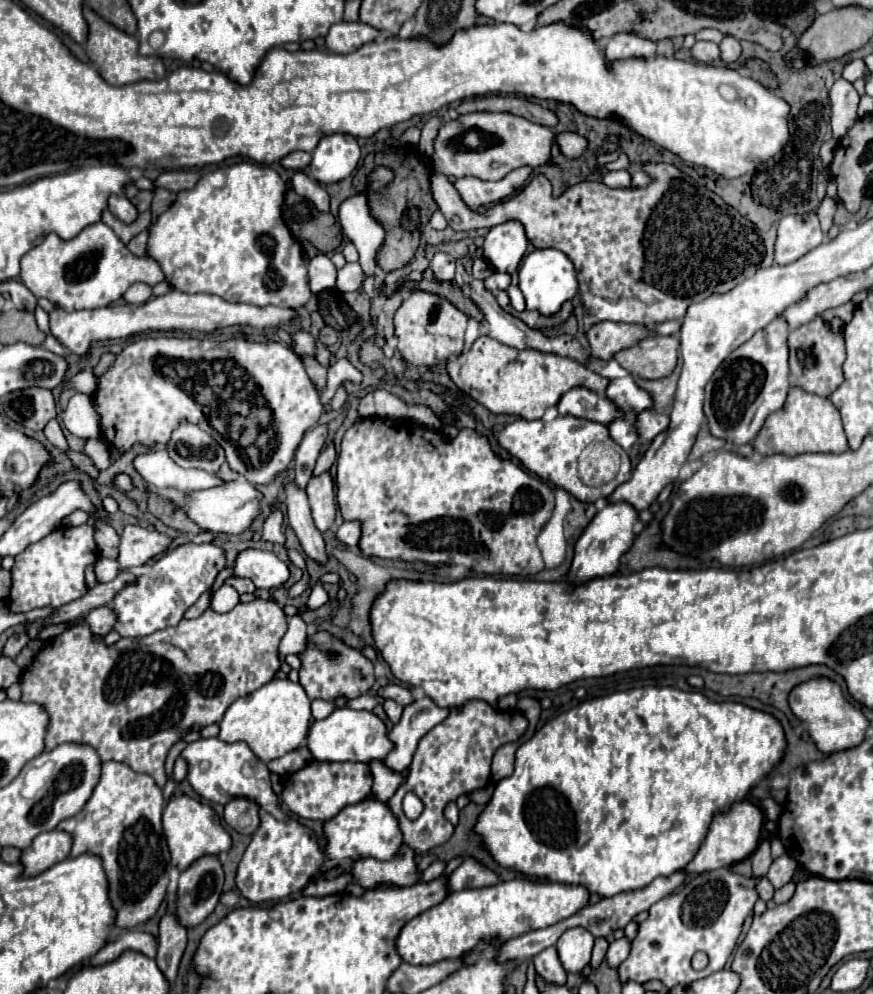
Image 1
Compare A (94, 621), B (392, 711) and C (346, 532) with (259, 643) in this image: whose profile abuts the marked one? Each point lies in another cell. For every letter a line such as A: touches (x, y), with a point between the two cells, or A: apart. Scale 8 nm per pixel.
A: touches (89, 629)
B: apart
C: apart

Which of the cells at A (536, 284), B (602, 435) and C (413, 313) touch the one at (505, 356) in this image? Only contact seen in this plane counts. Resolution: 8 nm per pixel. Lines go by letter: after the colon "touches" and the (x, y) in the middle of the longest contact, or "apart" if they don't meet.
A: apart
B: touches (528, 419)
C: touches (455, 356)

